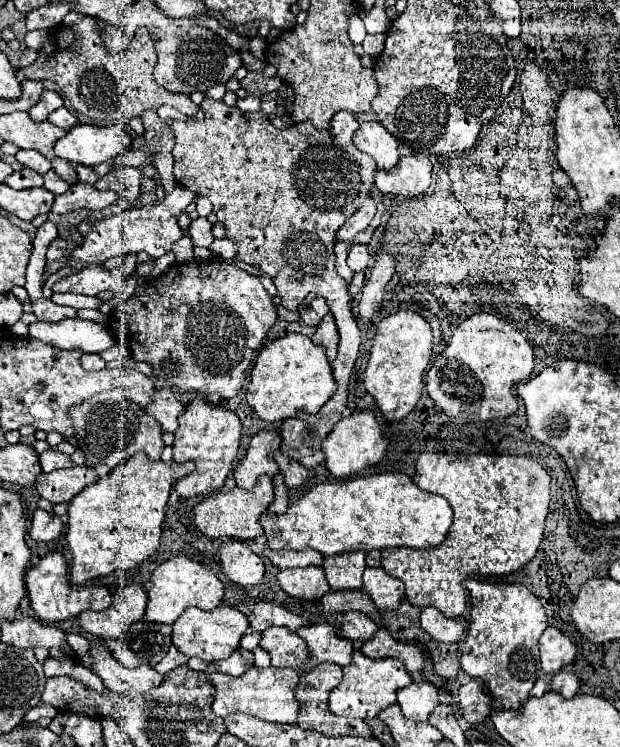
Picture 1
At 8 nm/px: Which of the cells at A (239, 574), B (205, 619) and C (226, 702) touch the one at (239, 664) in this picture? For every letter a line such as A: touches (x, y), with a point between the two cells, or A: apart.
A: apart
B: touches (214, 661)
C: touches (231, 675)

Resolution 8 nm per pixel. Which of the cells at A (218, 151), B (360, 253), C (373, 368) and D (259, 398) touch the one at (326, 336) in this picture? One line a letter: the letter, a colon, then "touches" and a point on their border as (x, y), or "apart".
A: touches (338, 335)
B: apart
C: apart
D: touches (322, 347)

